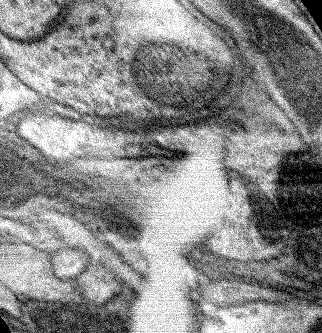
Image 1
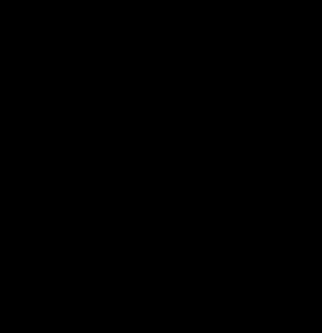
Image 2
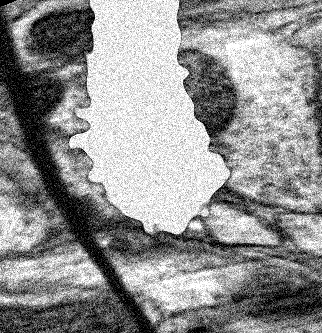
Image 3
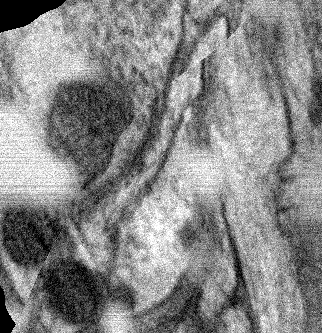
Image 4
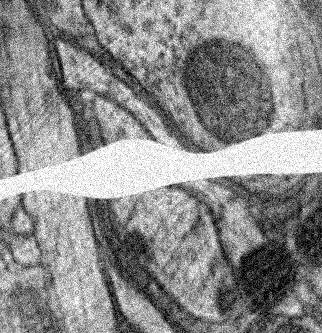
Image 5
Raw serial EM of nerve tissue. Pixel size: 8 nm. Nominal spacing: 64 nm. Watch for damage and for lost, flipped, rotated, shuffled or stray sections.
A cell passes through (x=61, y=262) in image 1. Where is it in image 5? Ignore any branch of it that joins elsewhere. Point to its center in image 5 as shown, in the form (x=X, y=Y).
(x=21, y=225)

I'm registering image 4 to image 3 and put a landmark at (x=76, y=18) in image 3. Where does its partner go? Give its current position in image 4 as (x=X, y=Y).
(x=10, y=222)

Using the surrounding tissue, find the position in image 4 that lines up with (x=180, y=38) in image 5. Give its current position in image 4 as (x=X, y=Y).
(x=107, y=58)

